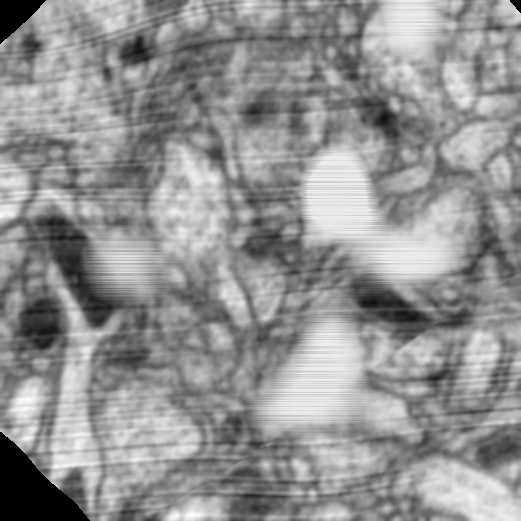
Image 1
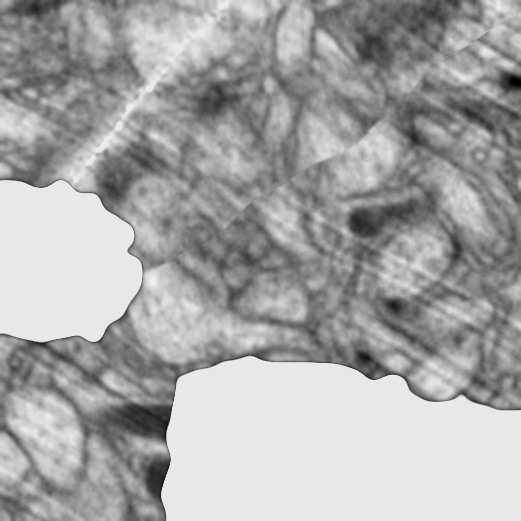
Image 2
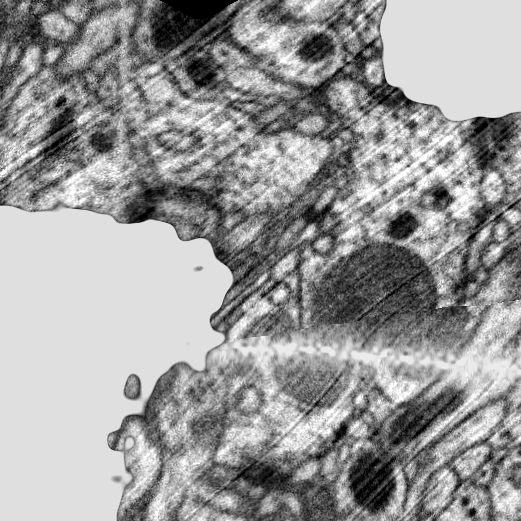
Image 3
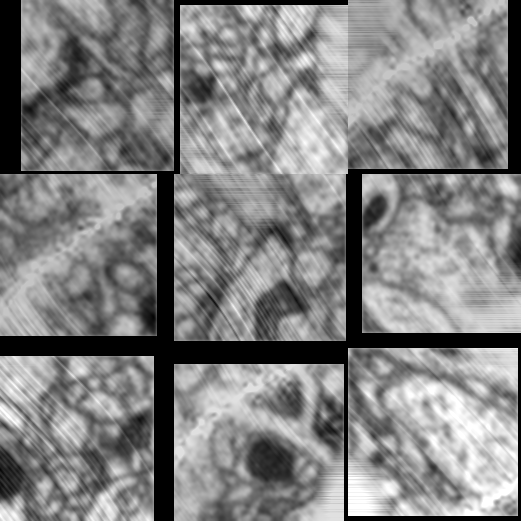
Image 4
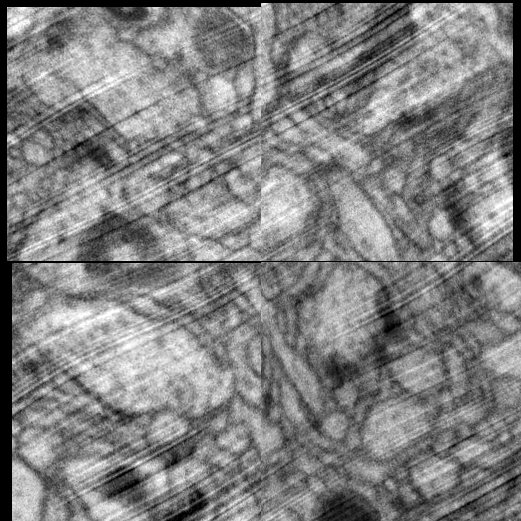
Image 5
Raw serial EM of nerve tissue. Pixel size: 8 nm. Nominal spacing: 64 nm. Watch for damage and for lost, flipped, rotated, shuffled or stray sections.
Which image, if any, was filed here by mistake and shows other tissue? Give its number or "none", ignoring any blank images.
3

